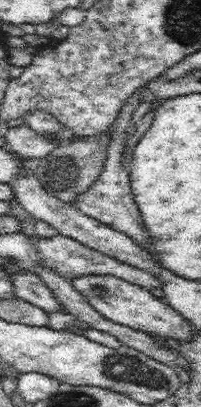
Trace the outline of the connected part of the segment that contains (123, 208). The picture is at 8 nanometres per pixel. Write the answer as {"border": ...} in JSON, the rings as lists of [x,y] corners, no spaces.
{"border":[[[148,84],[141,86],[139,90],[135,90],[135,92],[127,98],[127,102],[123,102],[121,112],[119,112],[116,122],[111,124],[109,129],[111,140],[109,140],[107,150],[105,150],[105,166],[103,166],[103,172],[99,174],[99,178],[93,182],[91,188],[78,194],[74,198],[74,202],[71,202],[86,215],[91,215],[93,218],[112,226],[115,230],[124,232],[138,245],[142,247],[145,246],[145,248],[147,248],[149,242],[151,242],[151,234],[145,230],[143,218],[141,218],[139,208],[137,208],[137,204],[135,204],[135,198],[133,198],[131,183],[129,183],[129,171],[124,165],[124,150],[130,136],[125,129],[131,126],[131,116],[133,116],[133,112],[135,112],[135,108],[142,102],[147,87]]]}

